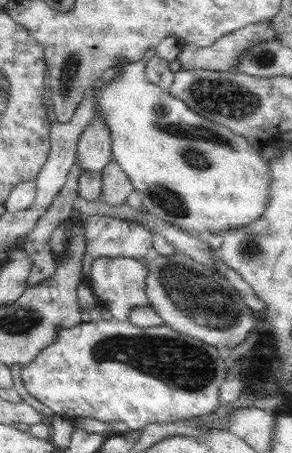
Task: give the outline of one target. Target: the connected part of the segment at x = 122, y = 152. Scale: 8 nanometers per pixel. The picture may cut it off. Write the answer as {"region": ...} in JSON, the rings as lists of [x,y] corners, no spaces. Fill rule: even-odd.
{"region":[[[142,59],[132,61],[132,63],[123,68],[123,73],[118,78],[115,78],[112,82],[109,81],[106,86],[92,91],[94,92],[94,96],[98,98],[96,116],[102,116],[106,120],[106,124],[110,126],[113,142],[112,157],[120,164],[120,168],[126,172],[134,189],[136,188],[142,193],[141,201],[146,211],[160,219],[164,219],[164,221],[168,221],[168,223],[179,225],[180,229],[183,229],[186,233],[198,235],[199,237],[222,234],[224,231],[228,231],[228,229],[240,229],[244,225],[250,225],[250,223],[258,221],[264,215],[266,205],[270,201],[270,168],[268,168],[268,162],[260,153],[260,148],[251,145],[242,135],[237,135],[230,128],[196,114],[181,99],[149,83],[145,77],[146,65],[147,61]]]}

